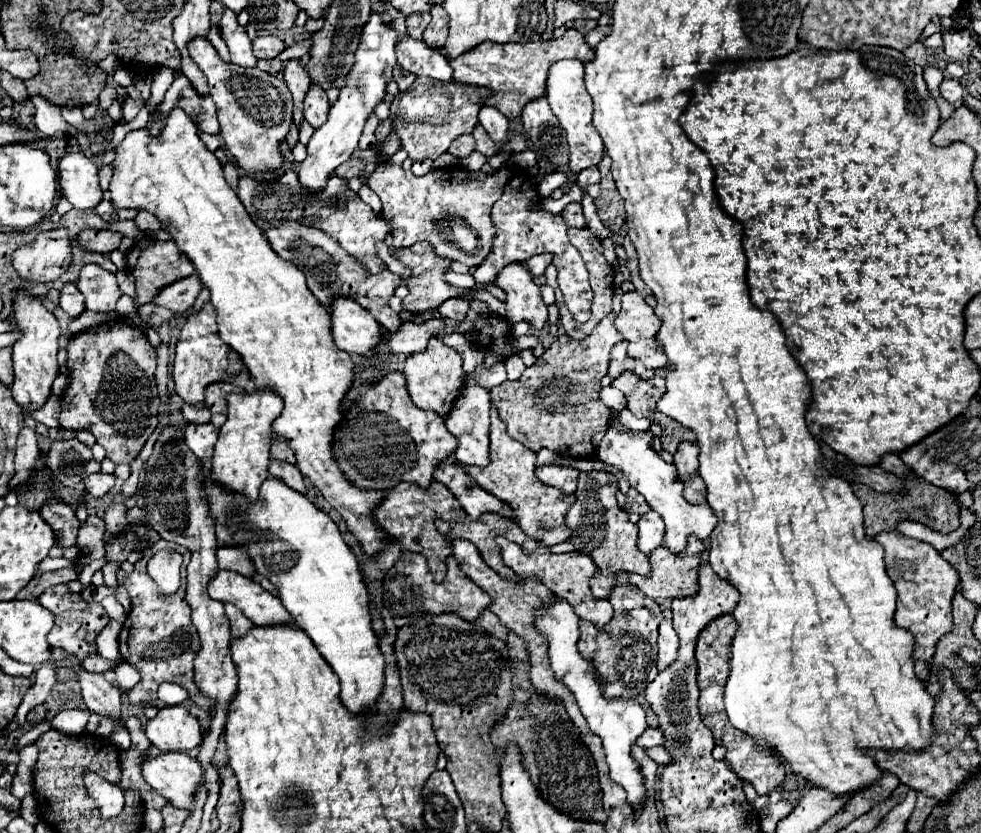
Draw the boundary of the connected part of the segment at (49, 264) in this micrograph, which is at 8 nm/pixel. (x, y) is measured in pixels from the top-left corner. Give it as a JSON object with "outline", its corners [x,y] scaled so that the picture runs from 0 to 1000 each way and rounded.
{"outline":[[[66,275],[40,280],[32,292],[13,304],[13,321],[21,333],[34,337],[56,337],[72,316],[72,294]]]}

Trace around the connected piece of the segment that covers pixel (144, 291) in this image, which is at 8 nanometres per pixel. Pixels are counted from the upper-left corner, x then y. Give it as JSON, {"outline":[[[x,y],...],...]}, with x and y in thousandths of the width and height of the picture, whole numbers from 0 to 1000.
{"outline":[[[162,287],[140,289],[136,299],[129,304],[129,325],[138,333],[138,359],[145,366],[154,361],[154,357],[160,353],[160,347],[199,328],[197,316],[193,316],[193,311],[174,289]]]}

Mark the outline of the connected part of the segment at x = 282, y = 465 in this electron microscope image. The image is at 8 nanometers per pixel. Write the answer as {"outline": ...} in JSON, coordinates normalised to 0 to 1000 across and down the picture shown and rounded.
{"outline":[[[276,551],[276,556],[274,556],[274,570],[284,573],[297,587],[301,587],[305,592],[311,592],[311,577],[309,577],[309,570],[303,563],[303,558],[297,558],[297,556],[291,556],[291,553],[284,553],[284,551]]]}

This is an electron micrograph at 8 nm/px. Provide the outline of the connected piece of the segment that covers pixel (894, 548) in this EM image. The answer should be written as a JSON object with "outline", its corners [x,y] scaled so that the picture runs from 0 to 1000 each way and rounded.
{"outline":[[[906,637],[906,640],[896,640],[892,645],[894,652],[900,654],[902,659],[902,678],[904,678],[904,690],[912,700],[914,707],[914,733],[912,733],[912,745],[910,750],[925,755],[933,765],[933,810],[937,815],[945,815],[945,796],[949,796],[953,772],[957,770],[959,762],[969,758],[971,745],[969,745],[969,719],[971,712],[976,709],[978,702],[978,690],[976,685],[957,666],[955,659],[951,659],[947,652],[935,649],[920,645],[918,640]]]}

